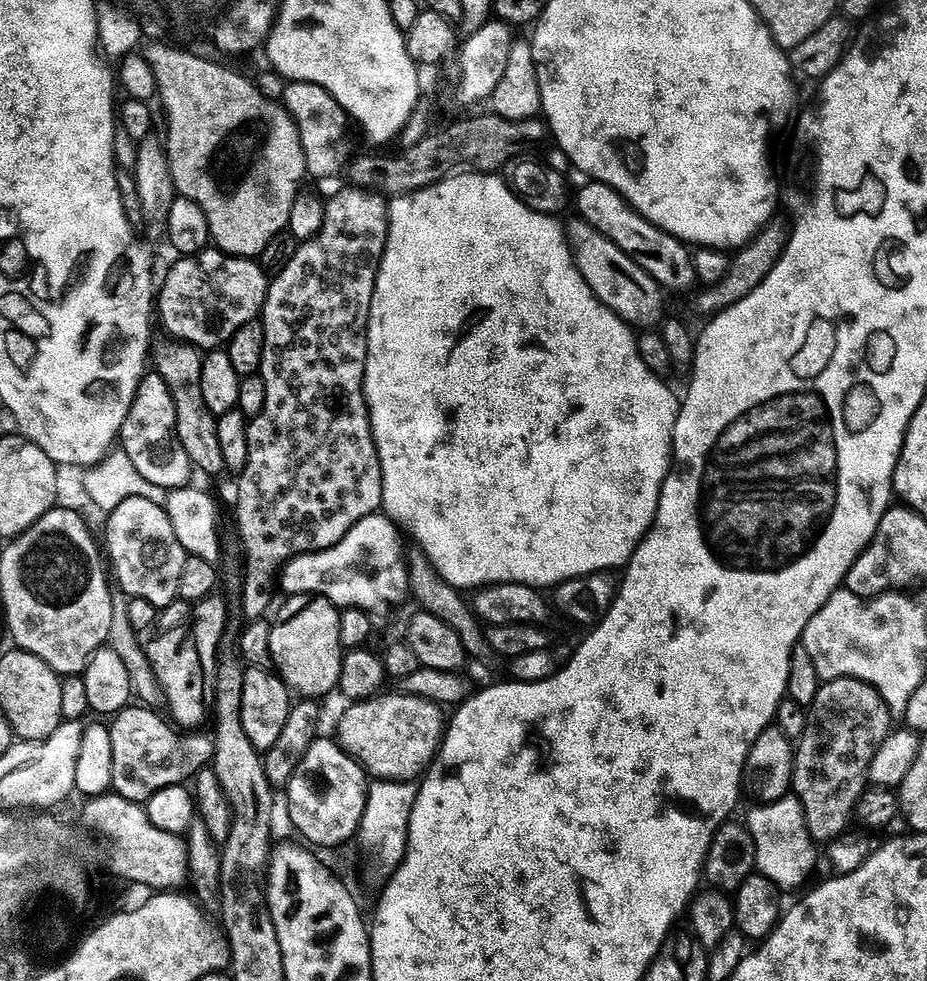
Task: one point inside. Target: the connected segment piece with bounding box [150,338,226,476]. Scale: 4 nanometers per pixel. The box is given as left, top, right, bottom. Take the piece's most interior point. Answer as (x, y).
(180, 365)

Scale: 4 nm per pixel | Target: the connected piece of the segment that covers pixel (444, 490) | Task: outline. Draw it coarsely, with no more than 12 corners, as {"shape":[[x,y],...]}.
{"shape":[[503,175],[388,200],[364,400],[450,586],[623,569],[681,401]]}

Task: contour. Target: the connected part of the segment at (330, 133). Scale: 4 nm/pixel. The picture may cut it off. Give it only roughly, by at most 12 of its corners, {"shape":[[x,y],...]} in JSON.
{"shape":[[290,80],[309,177],[341,171],[350,117],[322,86]]}

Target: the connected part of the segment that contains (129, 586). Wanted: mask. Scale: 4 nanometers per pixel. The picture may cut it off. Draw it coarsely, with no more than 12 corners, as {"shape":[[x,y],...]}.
{"shape":[[165,505],[109,511],[115,587],[157,610],[180,595],[189,554]]}

